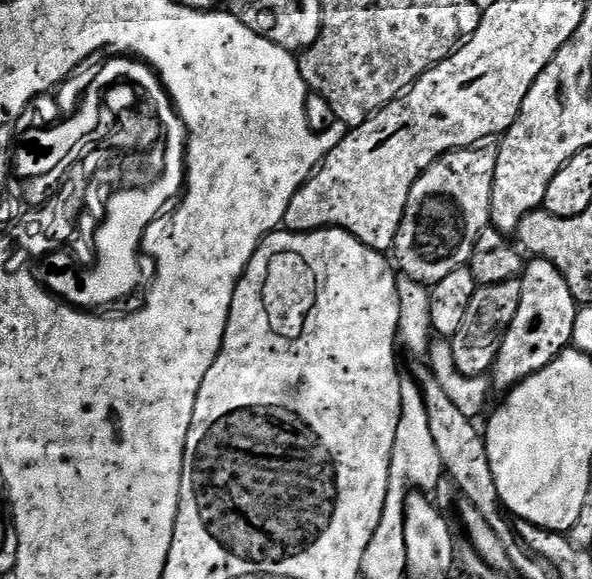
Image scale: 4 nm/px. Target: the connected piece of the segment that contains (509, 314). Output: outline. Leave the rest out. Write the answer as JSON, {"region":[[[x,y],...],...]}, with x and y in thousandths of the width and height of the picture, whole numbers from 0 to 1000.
{"region":[[[880,482],[860,487],[833,487],[813,491],[792,520],[772,577],[760,582],[765,622],[772,625],[772,639],[792,653],[823,649],[836,634],[836,620],[843,617],[846,598],[853,591],[853,577],[860,577],[860,563],[867,563],[867,547],[873,544],[873,528],[880,522]]]}

